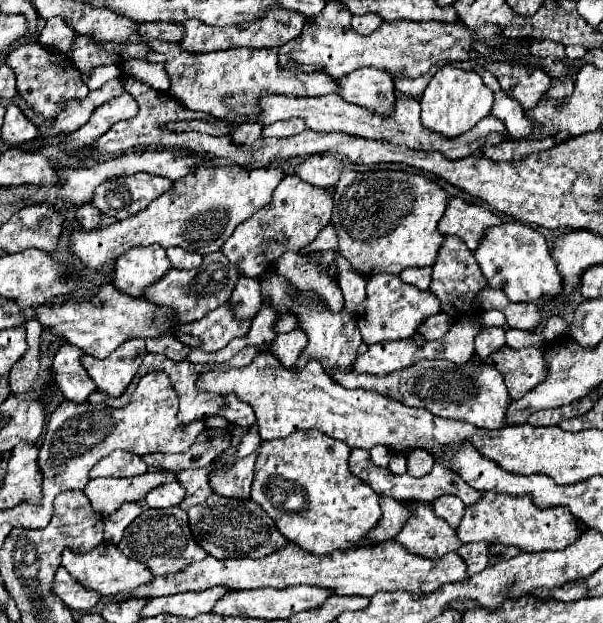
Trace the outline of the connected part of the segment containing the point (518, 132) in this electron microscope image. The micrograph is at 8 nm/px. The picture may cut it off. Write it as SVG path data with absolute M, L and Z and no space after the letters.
M467 61L467 63L465 63L465 69L479 73L481 79L483 79L483 83L493 91L495 103L493 103L493 111L491 111L491 113L505 123L505 127L507 127L507 131L509 131L509 135L511 135L513 139L523 139L523 137L535 133L535 129L539 129L533 121L527 119L527 115L523 113L523 107L519 105L519 101L507 97L507 95L501 91L501 87L499 87L497 79L493 77L493 73L489 73L485 67L477 65L475 61Z

